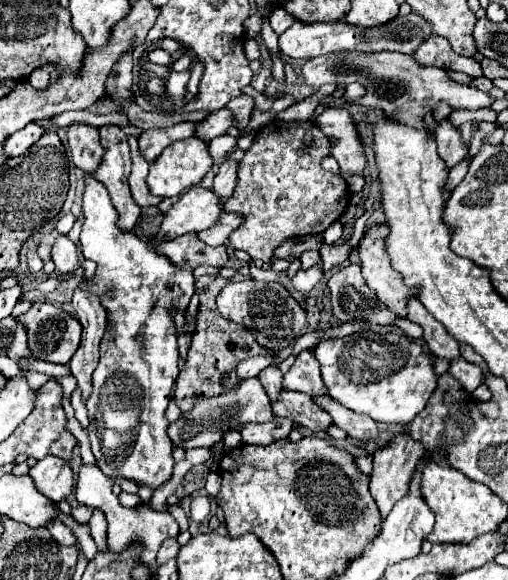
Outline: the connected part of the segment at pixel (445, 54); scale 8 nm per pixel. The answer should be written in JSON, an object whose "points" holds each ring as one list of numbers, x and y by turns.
{"points":[[430,35,414,53,414,57,422,63,422,65,434,65,440,69,450,69,450,71,458,71,458,73,466,73,466,75,482,75,480,65,472,59,472,57,460,57,452,51,448,39,438,37,438,35]]}

